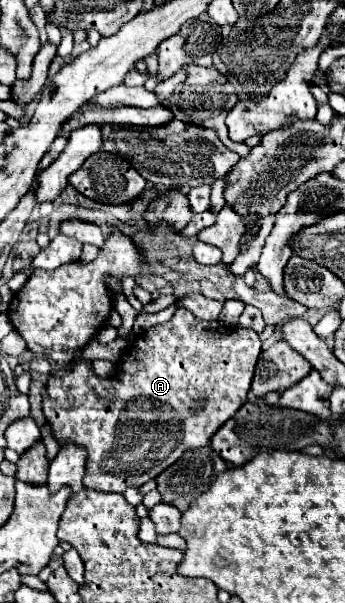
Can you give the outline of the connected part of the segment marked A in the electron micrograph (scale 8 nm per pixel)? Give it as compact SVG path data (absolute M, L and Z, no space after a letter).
M178 307L170 321L150 327L130 341L112 379L96 377L90 361L76 361L72 369L52 373L44 393L44 415L60 443L72 441L88 449L84 487L102 493L124 493L128 487L140 487L162 473L184 451L210 443L220 425L248 401L258 355L260 339L256 331L228 327L220 321L200 321L188 309Z

